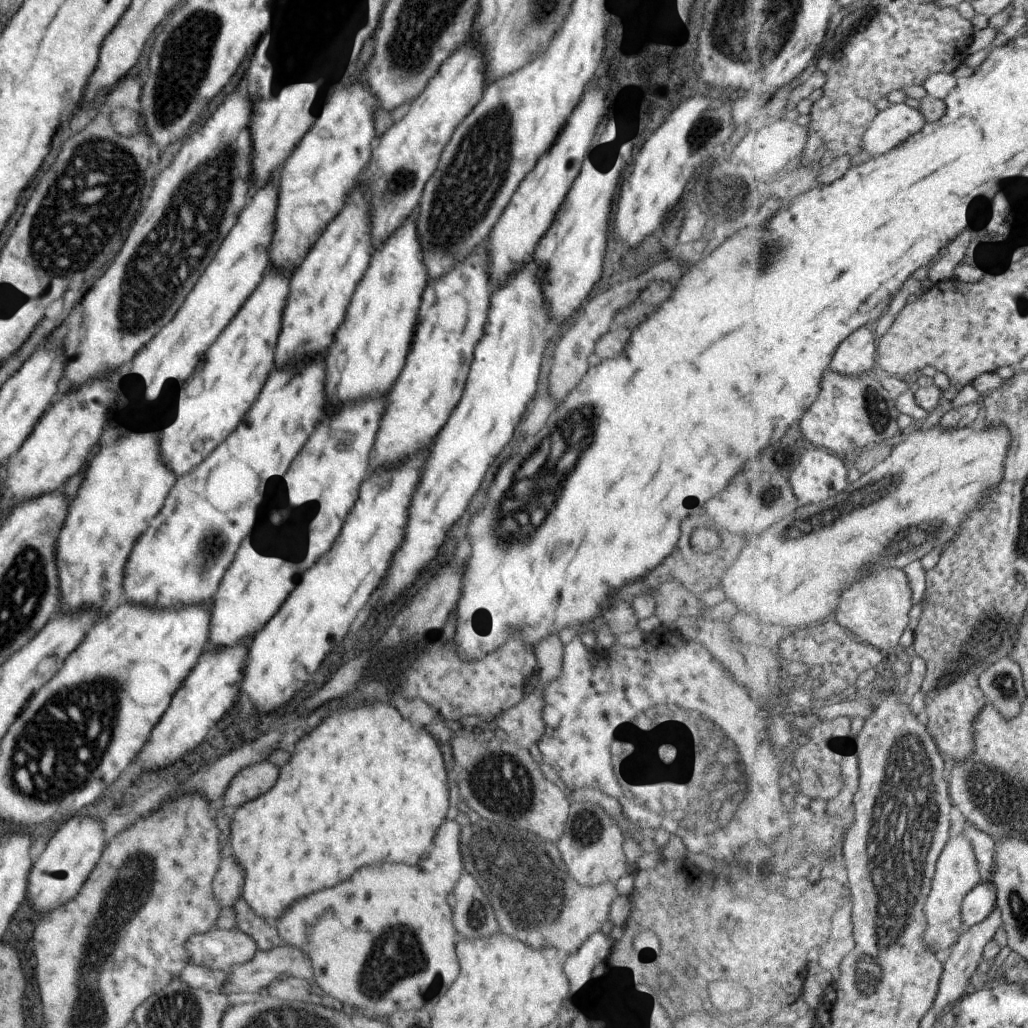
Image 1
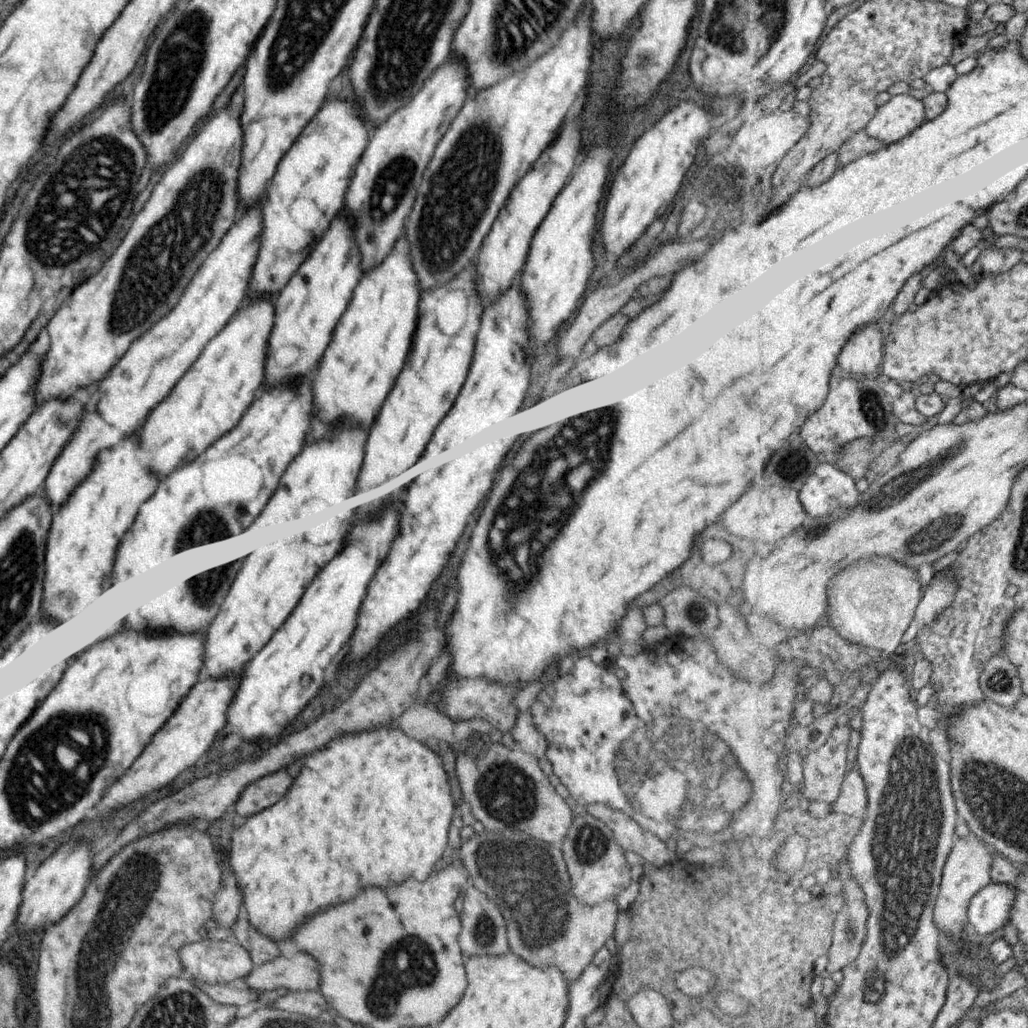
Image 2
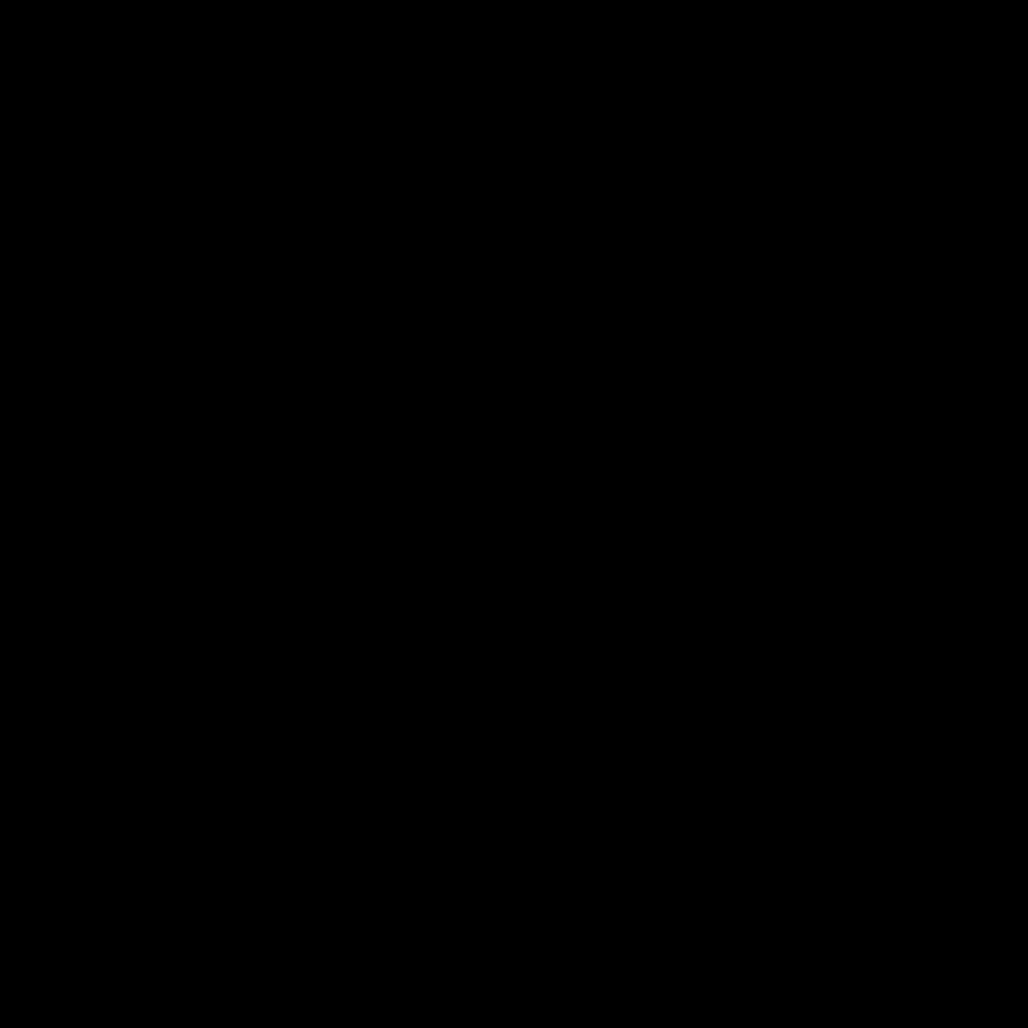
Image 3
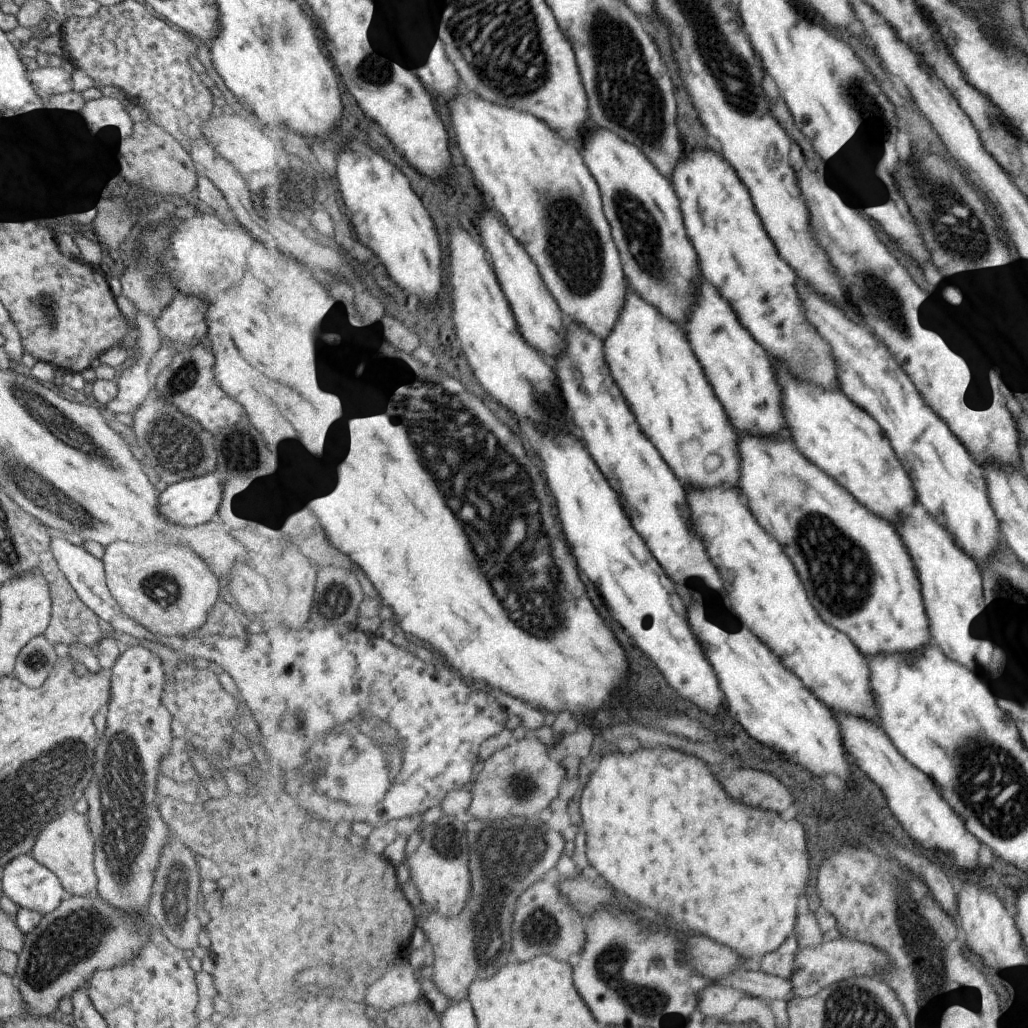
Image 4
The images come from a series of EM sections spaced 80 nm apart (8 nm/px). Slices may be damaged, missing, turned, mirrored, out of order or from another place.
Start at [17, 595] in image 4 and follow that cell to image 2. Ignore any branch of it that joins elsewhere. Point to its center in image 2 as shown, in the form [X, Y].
[1021, 648]

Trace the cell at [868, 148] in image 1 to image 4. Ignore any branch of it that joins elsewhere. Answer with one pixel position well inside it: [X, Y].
[106, 119]

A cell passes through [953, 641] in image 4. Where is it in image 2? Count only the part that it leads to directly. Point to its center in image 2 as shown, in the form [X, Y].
[83, 533]

